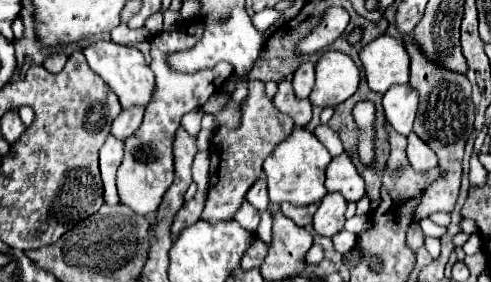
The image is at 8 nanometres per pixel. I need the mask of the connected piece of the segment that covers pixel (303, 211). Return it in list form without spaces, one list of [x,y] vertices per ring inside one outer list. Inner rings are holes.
[[[282,204],[280,206],[284,216],[288,216],[296,226],[306,228],[312,222],[312,216],[318,208],[318,204],[308,204],[308,206],[292,206],[292,204]]]

